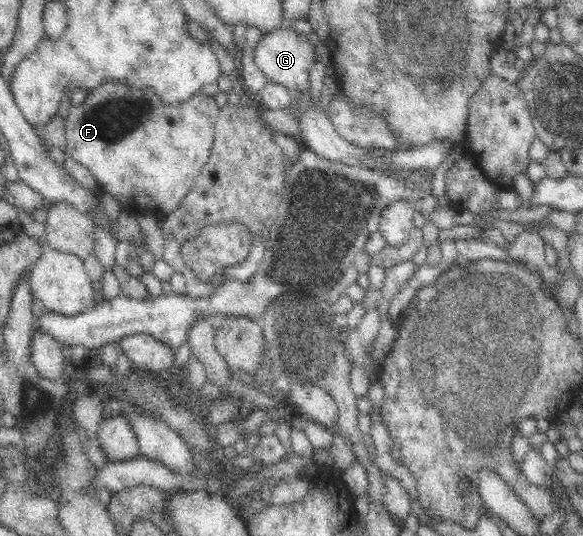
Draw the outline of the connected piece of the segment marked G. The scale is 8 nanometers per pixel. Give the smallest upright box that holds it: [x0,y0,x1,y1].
[254,28,317,96]

